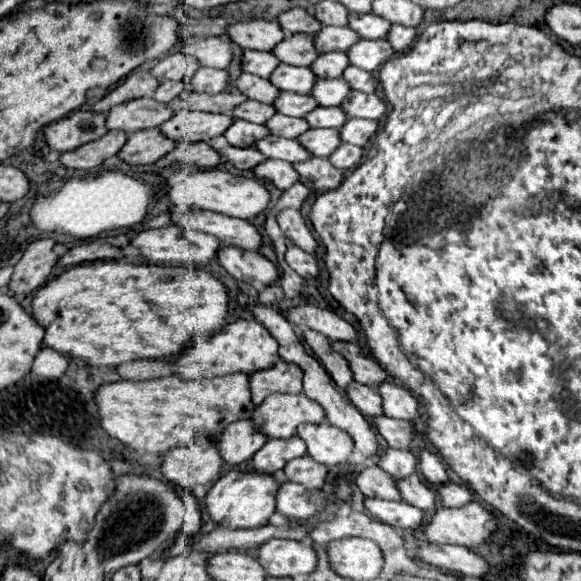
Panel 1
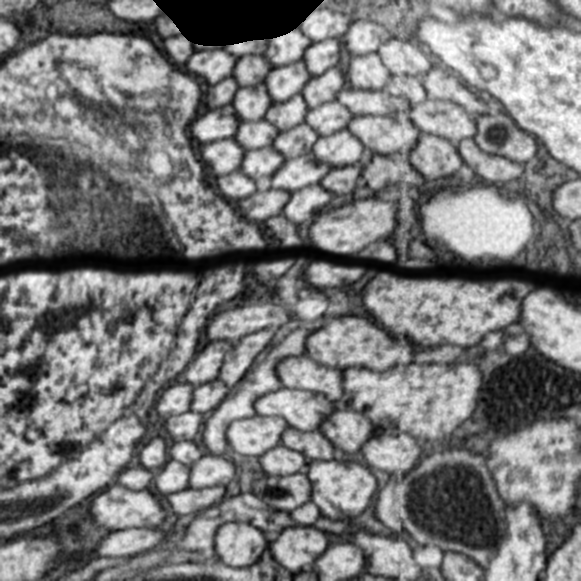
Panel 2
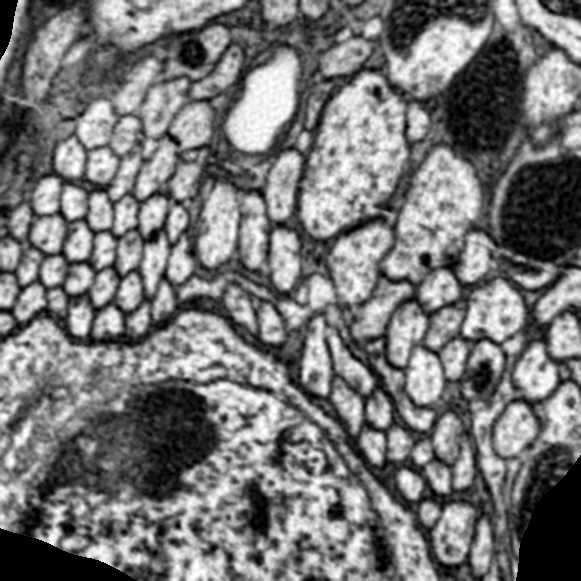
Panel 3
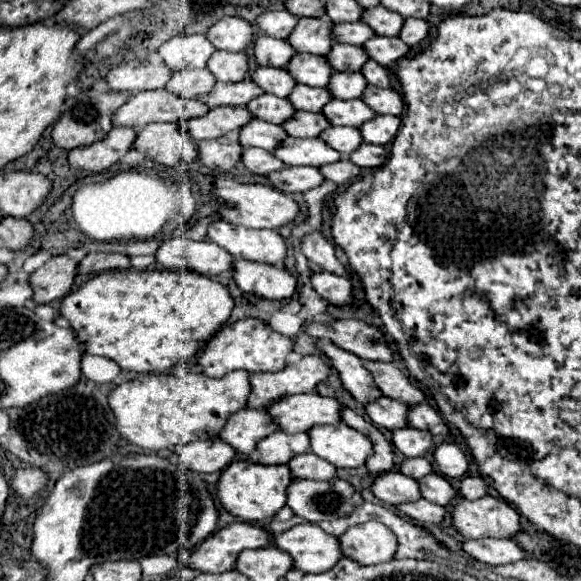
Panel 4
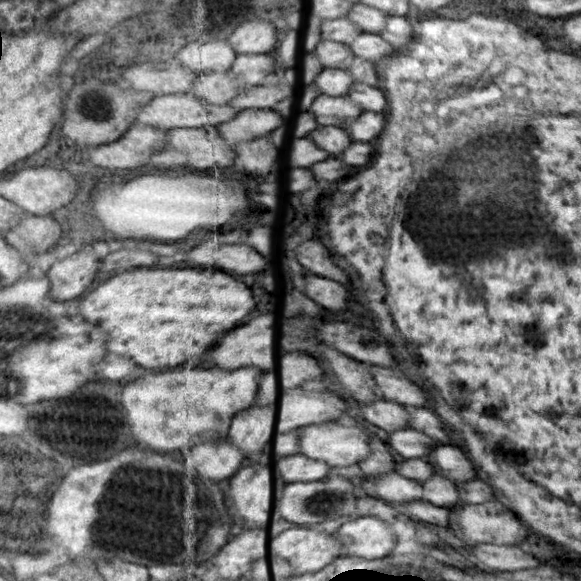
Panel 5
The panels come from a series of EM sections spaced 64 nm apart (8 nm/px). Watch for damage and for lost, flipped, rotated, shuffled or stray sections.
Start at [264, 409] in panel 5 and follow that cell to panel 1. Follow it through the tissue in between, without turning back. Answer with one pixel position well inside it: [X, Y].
[239, 442]

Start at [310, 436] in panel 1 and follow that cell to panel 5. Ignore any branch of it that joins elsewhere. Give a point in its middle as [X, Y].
[344, 445]

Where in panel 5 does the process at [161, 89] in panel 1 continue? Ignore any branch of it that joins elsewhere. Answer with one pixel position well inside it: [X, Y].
[216, 87]

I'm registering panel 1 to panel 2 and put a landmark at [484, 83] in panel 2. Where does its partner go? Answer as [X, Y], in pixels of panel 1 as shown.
[102, 76]

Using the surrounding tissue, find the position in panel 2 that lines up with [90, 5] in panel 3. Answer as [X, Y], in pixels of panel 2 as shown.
[512, 33]

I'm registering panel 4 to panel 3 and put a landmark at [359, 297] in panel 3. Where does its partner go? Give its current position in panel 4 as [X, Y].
[272, 362]

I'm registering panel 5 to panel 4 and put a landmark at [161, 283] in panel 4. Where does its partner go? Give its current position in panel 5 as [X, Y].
[183, 282]

